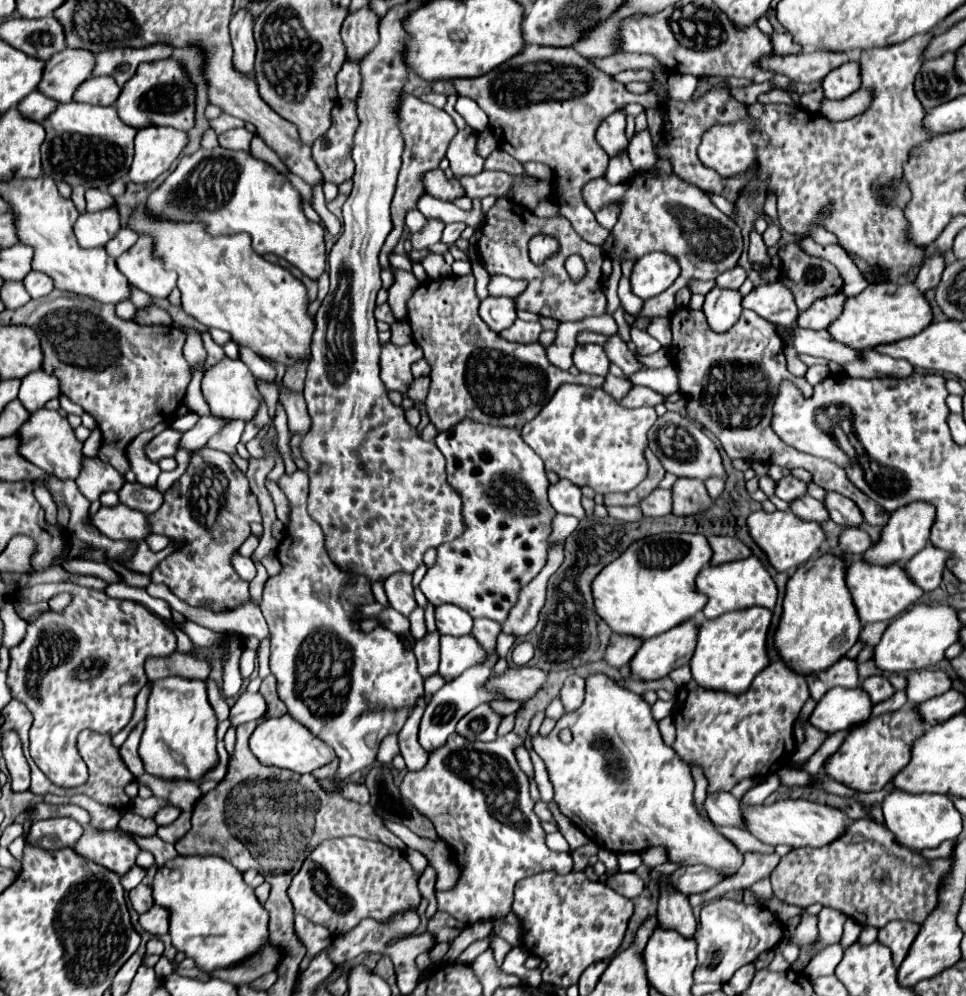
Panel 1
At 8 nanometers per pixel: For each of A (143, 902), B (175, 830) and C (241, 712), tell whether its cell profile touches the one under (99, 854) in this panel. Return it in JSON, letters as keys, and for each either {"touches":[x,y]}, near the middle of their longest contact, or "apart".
{"A":"apart","B":"apart","C":"apart"}

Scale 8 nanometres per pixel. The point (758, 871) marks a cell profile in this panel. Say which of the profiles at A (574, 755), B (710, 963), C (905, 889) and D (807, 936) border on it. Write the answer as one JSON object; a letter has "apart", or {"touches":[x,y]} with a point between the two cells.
{"A":{"touches":[737,870]},"B":{"touches":[714,899]},"C":{"touches":[775,867]},"D":"apart"}

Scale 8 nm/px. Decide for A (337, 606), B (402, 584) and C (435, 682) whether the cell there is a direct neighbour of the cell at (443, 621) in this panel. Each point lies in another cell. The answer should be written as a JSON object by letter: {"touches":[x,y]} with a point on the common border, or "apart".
{"A":"apart","B":"apart","C":"apart"}

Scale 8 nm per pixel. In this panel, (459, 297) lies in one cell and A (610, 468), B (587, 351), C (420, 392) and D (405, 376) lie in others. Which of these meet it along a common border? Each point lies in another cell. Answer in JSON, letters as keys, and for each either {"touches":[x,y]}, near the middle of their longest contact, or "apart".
{"A":{"touches":[543,406]},"B":{"touches":[592,374]},"C":{"touches":[429,388]},"D":{"touches":[419,347]}}

